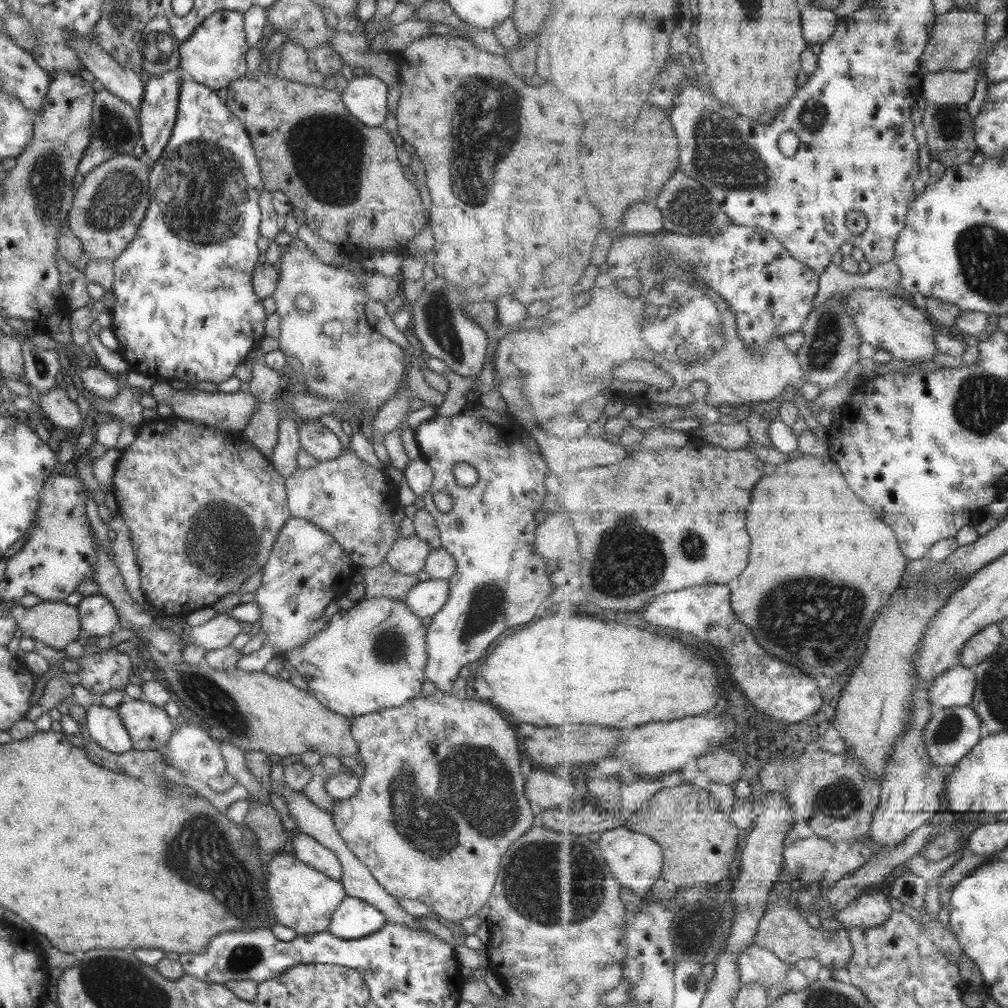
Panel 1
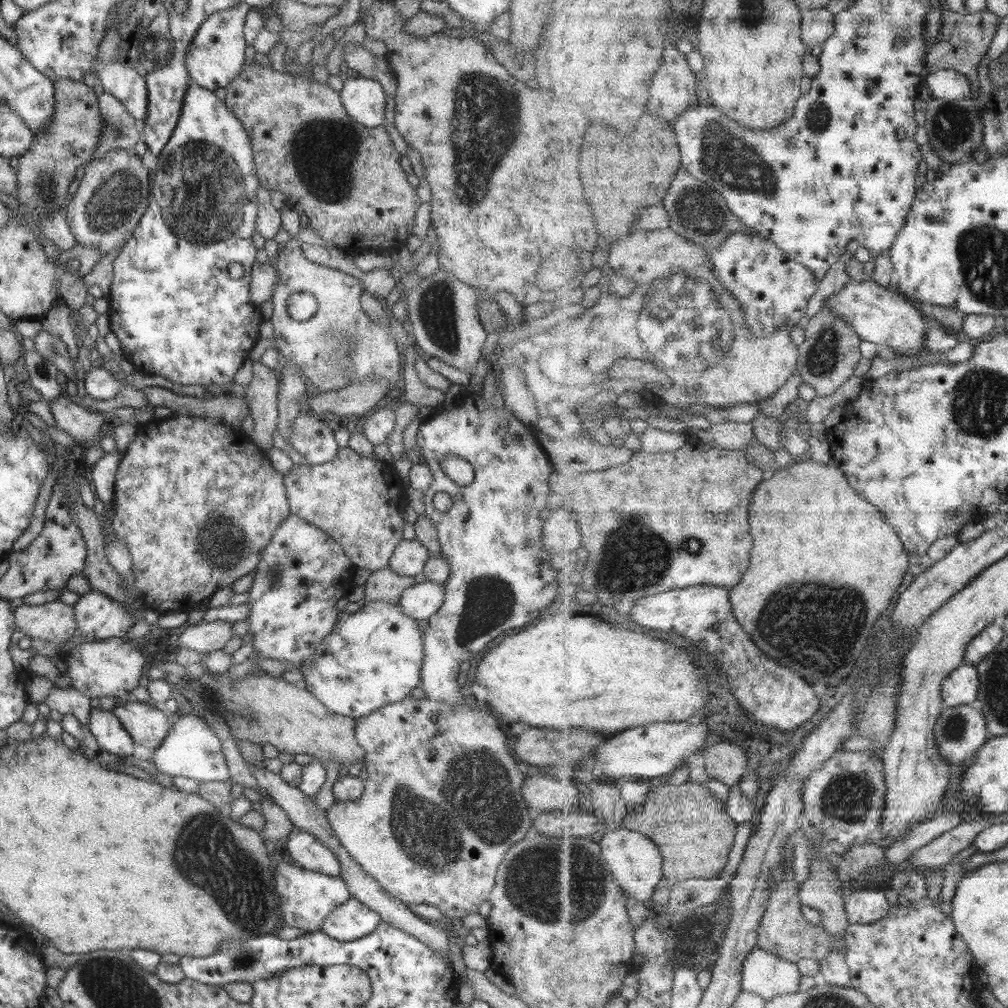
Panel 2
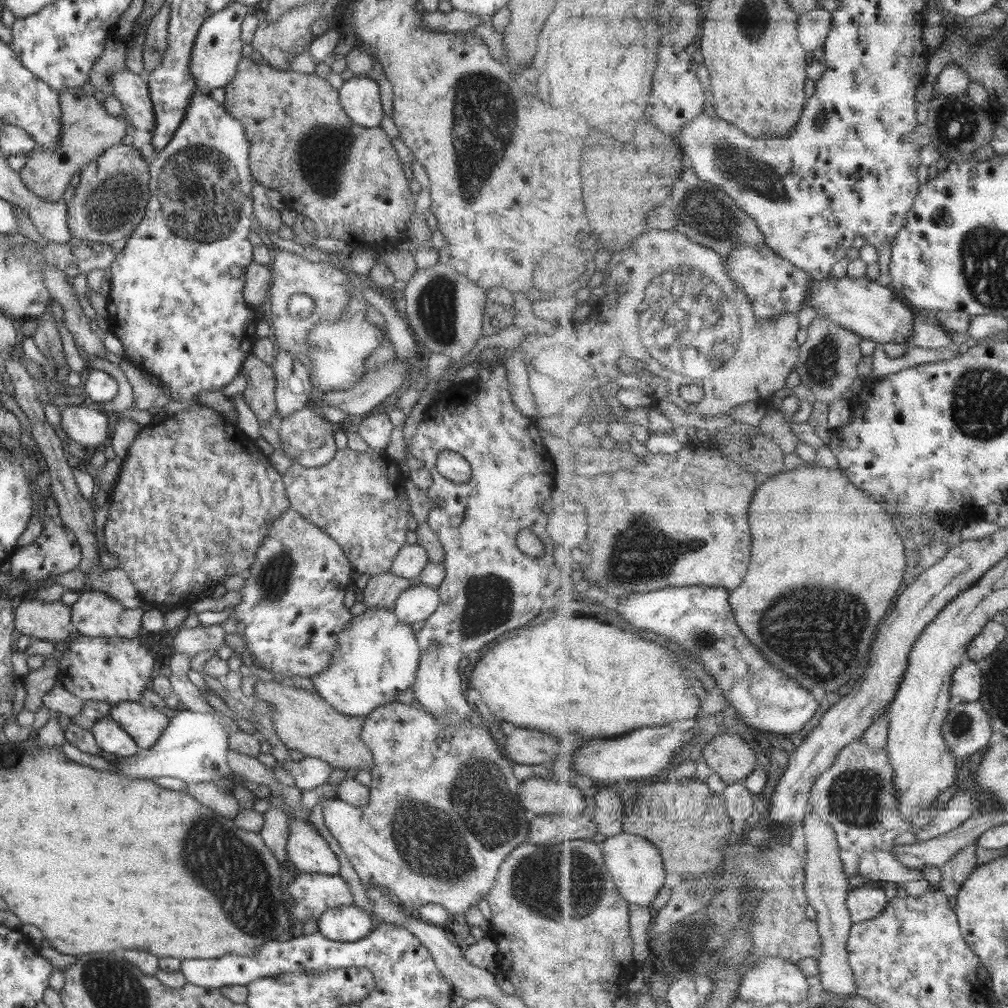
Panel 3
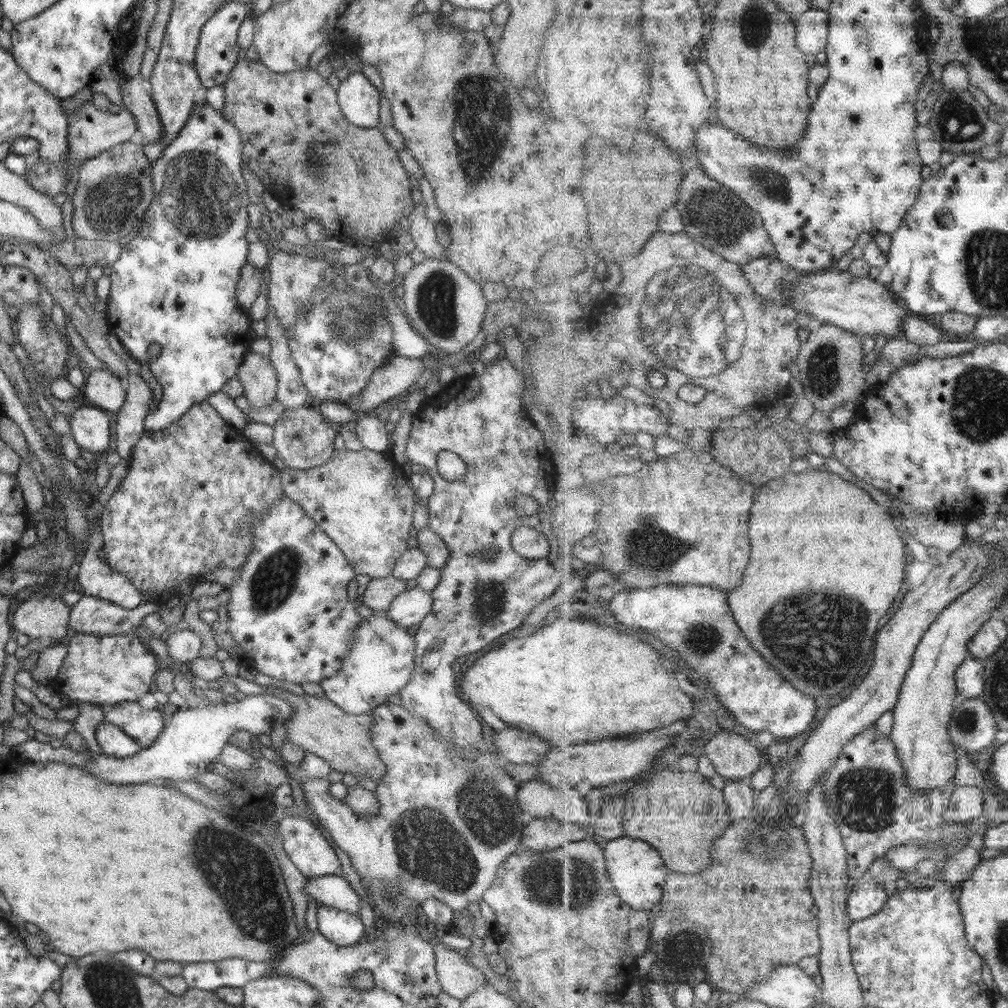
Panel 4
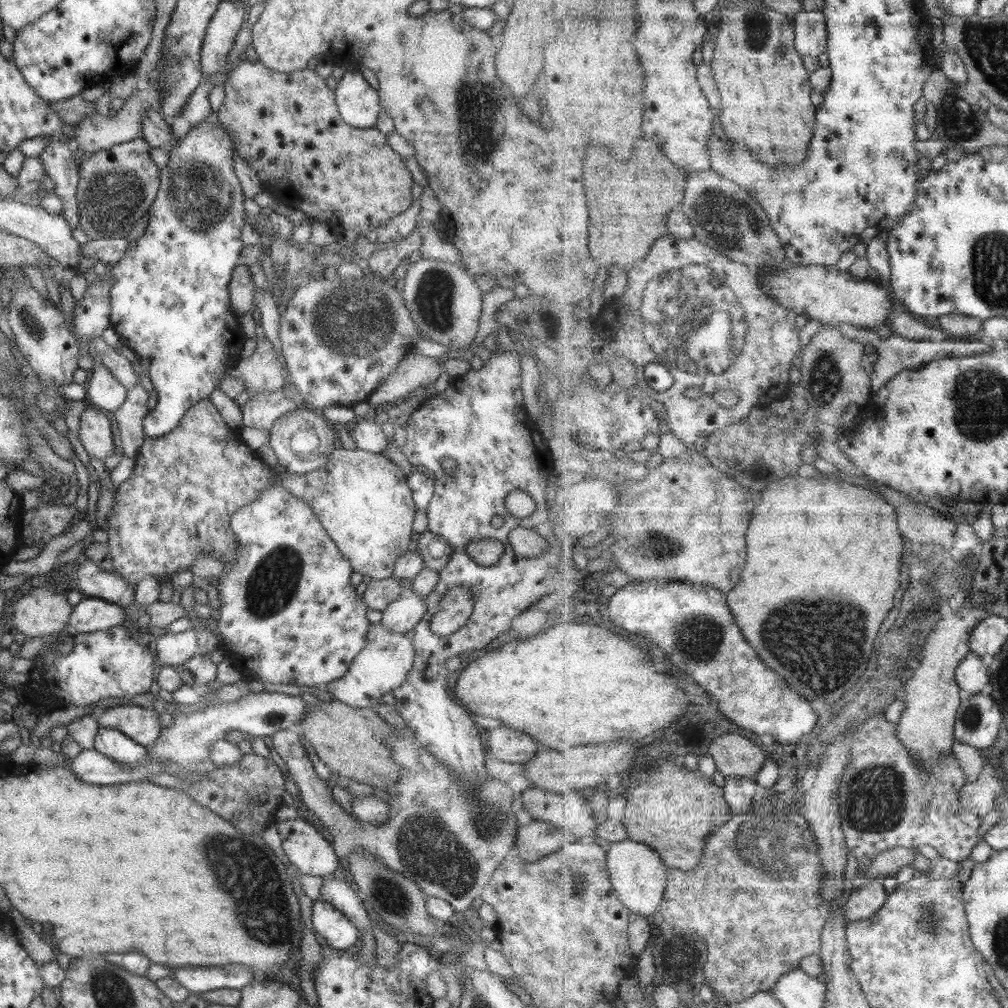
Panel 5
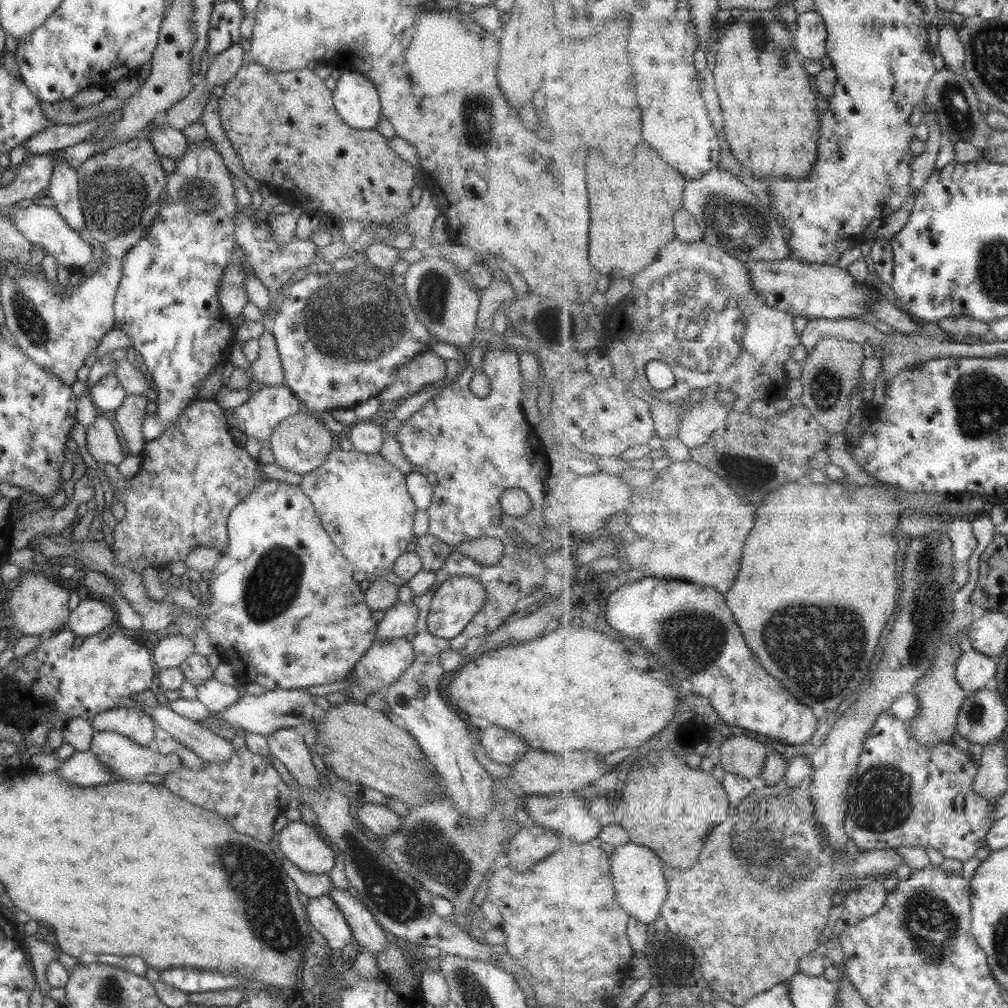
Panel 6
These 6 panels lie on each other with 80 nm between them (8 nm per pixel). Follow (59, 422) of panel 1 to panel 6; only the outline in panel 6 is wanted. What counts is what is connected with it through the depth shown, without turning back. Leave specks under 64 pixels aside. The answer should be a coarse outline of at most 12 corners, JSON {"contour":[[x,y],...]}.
{"contour":[[98,411],[85,428],[95,462],[117,466],[123,458],[111,422]]}

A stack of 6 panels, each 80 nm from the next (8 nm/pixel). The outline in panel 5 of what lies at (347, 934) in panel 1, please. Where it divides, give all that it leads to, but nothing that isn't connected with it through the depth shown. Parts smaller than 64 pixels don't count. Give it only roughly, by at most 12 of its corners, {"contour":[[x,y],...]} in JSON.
{"contour":[[313,901],[312,929],[336,949],[359,944],[356,926],[331,904]]}

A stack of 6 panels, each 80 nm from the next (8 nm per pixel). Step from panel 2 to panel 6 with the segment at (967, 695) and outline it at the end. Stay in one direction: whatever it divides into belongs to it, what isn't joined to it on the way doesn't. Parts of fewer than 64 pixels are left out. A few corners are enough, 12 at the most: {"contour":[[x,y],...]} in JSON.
{"contour":[[968,640],[956,676],[968,693],[983,690],[997,674],[991,656]]}

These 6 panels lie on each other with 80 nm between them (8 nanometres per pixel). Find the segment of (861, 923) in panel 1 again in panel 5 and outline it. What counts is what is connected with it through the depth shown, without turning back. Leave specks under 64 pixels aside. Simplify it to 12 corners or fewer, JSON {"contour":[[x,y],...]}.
{"contour":[[876,879],[851,894],[845,916],[870,919],[885,906],[883,883]]}

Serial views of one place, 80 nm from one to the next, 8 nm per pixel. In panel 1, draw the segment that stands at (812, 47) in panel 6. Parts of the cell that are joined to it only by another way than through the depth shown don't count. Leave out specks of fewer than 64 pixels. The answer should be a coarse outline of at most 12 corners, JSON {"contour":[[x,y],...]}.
{"contour":[[802,9],[803,36],[825,44],[837,31],[835,12]]}

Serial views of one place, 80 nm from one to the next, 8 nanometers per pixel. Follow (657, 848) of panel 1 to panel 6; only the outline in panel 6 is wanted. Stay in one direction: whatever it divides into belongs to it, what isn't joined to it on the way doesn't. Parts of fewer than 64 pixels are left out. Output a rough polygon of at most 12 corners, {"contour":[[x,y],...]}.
{"contour":[[631,841],[610,861],[618,901],[652,926],[670,891],[664,862]]}

